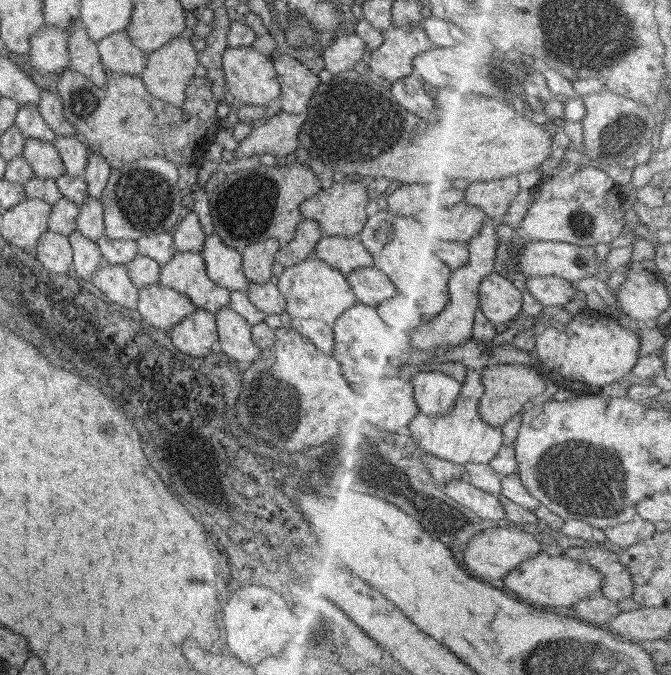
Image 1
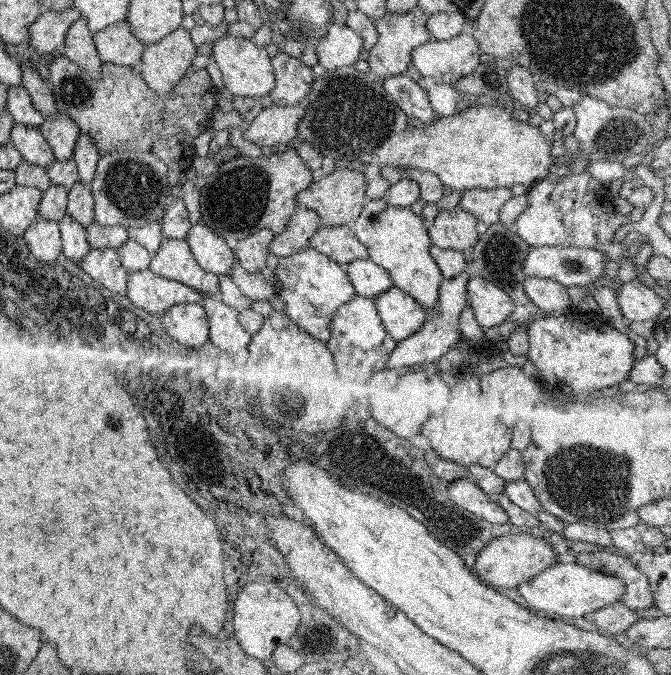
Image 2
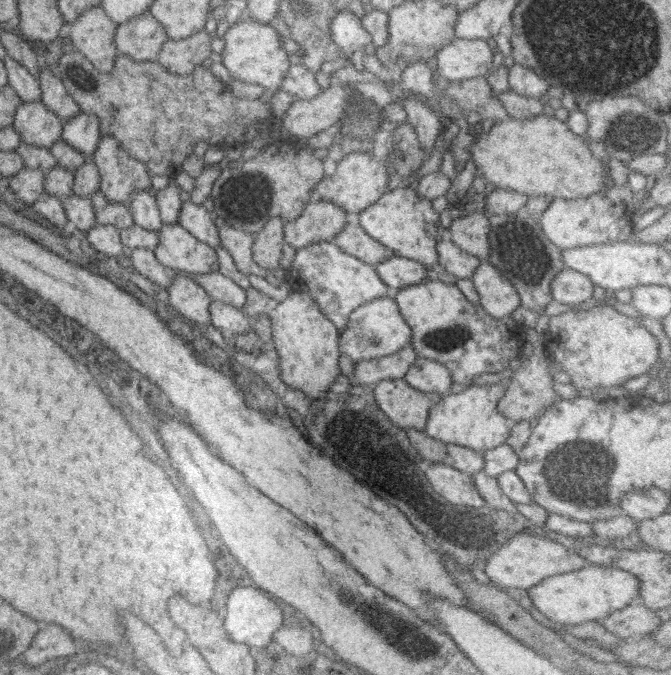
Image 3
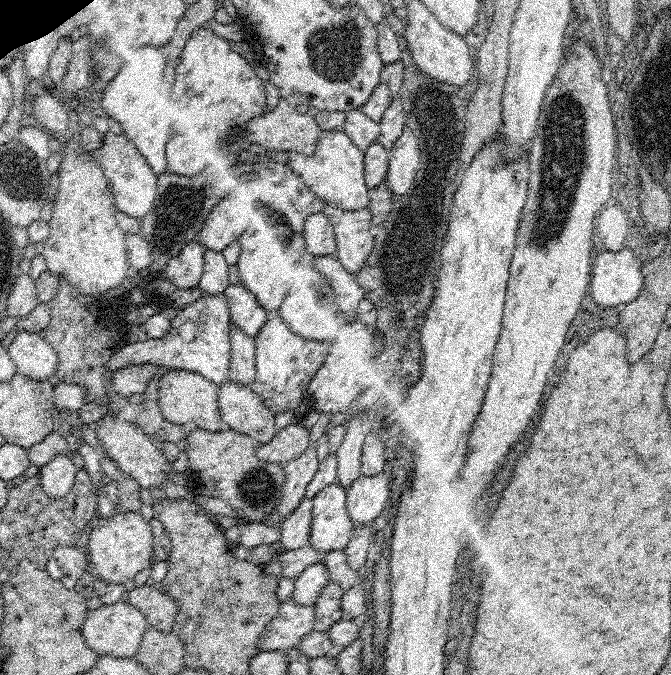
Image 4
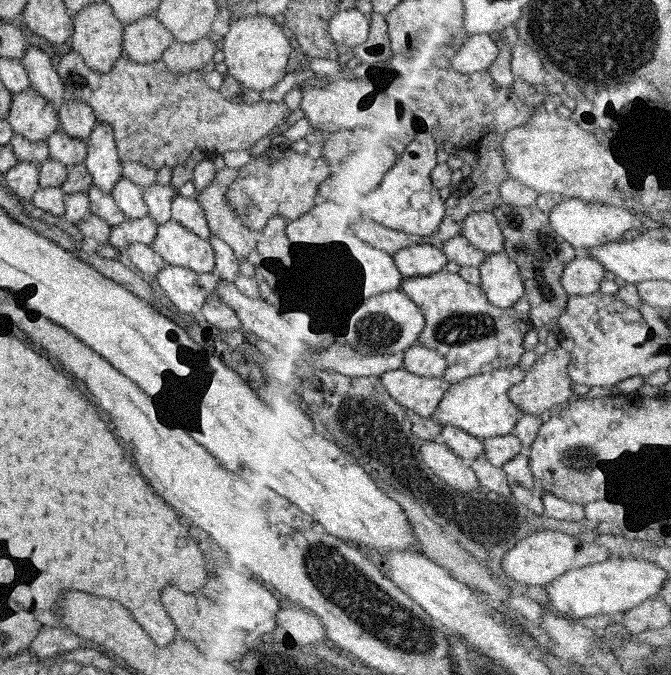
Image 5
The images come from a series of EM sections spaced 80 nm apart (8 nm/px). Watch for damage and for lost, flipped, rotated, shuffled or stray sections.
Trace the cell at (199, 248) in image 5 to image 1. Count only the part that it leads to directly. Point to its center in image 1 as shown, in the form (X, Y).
(186, 272)

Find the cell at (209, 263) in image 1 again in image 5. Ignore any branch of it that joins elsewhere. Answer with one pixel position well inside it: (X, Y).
(187, 211)

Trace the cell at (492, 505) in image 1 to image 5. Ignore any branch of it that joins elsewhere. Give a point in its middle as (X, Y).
(440, 459)

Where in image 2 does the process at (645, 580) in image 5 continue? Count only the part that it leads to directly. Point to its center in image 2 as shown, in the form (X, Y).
(569, 592)

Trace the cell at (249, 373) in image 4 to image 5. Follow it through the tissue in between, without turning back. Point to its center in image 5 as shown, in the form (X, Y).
(468, 116)

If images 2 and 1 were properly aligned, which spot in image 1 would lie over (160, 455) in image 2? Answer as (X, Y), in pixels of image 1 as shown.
(150, 460)

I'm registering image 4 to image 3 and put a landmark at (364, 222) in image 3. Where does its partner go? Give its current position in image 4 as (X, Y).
(225, 373)

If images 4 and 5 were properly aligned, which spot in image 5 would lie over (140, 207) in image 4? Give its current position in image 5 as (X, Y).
(552, 217)

